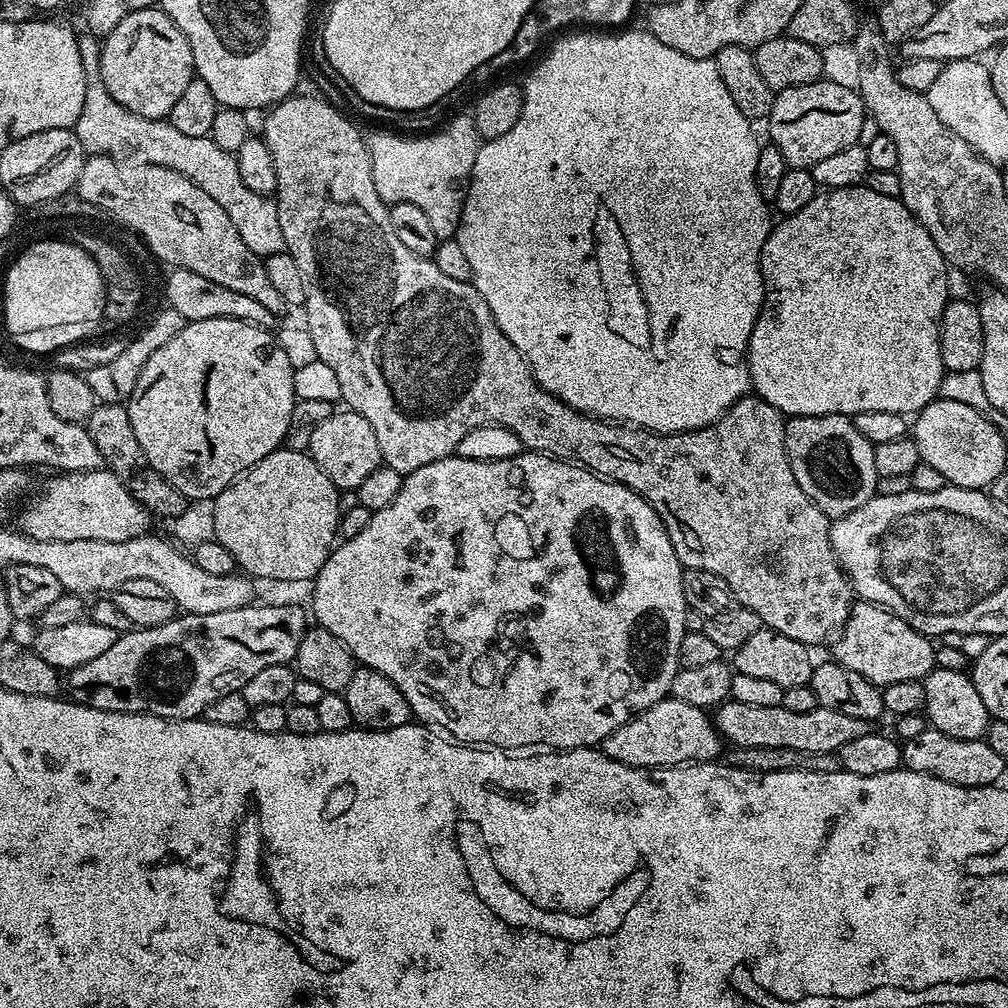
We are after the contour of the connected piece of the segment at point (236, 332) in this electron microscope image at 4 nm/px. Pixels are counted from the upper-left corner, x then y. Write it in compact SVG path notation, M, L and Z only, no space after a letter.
M206 318L185 323L184 329L177 334L162 350L158 350L146 366L142 366L142 374L138 374L138 386L134 386L134 394L127 402L127 410L130 414L130 426L134 426L134 438L138 438L138 446L142 446L144 459L166 482L170 482L189 501L211 501L222 490L226 490L239 476L243 476L248 469L258 463L266 454L275 452L284 444L284 435L290 426L290 410L296 405L294 394L294 370L290 366L290 358L282 351L282 346L275 335L267 328L260 328L257 324L248 324L245 320L234 318Z

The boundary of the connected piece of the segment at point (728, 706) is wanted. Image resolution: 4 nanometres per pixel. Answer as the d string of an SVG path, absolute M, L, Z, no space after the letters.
M729 699L715 709L714 722L717 731L729 745L738 748L765 748L774 746L782 750L798 750L806 754L839 753L846 742L862 738L870 730L869 721L842 714L839 710L826 710L817 706L808 713L798 713L778 706L745 706Z

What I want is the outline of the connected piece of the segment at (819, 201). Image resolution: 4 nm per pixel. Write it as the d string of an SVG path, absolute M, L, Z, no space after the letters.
M867 186L829 188L817 191L816 197L807 206L802 206L802 210L798 210L792 216L783 217L773 227L772 231L769 232L766 242L762 246L760 269L762 270L762 278L764 279L764 305L760 307L760 313L754 322L754 330L750 334L748 355L746 357L748 361L748 379L751 387L754 389L755 395L760 396L766 402L770 402L770 406L774 406L788 418L794 416L846 416L854 418L862 410L890 410L890 414L902 414L907 417L909 414L921 412L925 406L937 399L940 383L944 381L946 375L946 369L942 362L942 350L940 349L940 323L942 322L942 310L948 305L950 299L950 293L948 293L948 272L950 273L950 265L944 259L944 255L938 250L938 246L934 246L934 238L930 238L926 226L922 226L922 222L918 222L918 218L914 218L914 214L906 207L903 200L899 198L886 198L886 194L878 194L875 190L867 188Z

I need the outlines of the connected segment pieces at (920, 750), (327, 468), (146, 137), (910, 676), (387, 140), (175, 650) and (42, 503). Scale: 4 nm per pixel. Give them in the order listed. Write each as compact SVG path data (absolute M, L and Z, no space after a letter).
M929 726L922 730L922 734L903 741L902 764L911 772L930 774L934 778L942 778L963 788L986 788L999 781L996 779L1004 772L1006 757L997 754L983 738L979 740L950 738Z
M351 410L333 411L326 422L322 422L316 427L316 431L310 438L308 455L312 457L314 463L321 468L334 482L334 486L341 490L354 490L366 482L374 470L381 467L382 461L378 450L378 438L374 438L374 429L370 427L370 422L362 418L358 413Z
M96 38L89 41L89 44L84 42L80 45L82 70L86 74L88 85L86 102L82 102L82 114L78 114L78 122L74 125L76 137L78 142L82 142L85 153L88 156L103 154L124 166L137 160L140 166L153 164L174 170L206 190L206 194L210 194L210 198L214 198L214 202L226 210L230 222L234 222L234 230L242 234L242 242L246 242L246 246L250 246L256 256L267 258L275 252L285 251L275 199L269 198L265 193L250 190L246 182L242 182L235 155L222 150L222 146L212 141L211 135L190 138L190 134L174 130L167 119L142 118L126 110L126 106L114 102L100 80L101 41Z
M869 600L853 603L843 630L831 641L831 648L831 659L837 664L846 666L846 670L855 670L877 686L923 680L936 667L933 641L895 616L890 609L871 604Z
M471 115L454 117L441 132L436 132L433 136L420 136L417 140L411 140L408 136L395 136L392 132L376 132L373 136L369 135L367 141L374 186L378 186L378 194L385 204L391 206L410 202L418 206L418 210L423 210L426 218L430 218L430 226L434 226L437 238L453 239L460 228L460 215L464 209L464 200L468 197L468 182L472 178L474 158L482 143Z
M259 602L238 610L222 610L218 614L198 614L197 616L180 614L175 620L165 624L159 624L153 628L136 628L133 631L120 634L104 654L99 654L98 658L94 658L93 661L78 665L67 673L66 692L68 688L67 695L75 703L86 704L107 712L143 712L150 716L161 716L167 720L195 720L203 717L206 706L210 706L210 702L222 698L222 694L238 692L242 686L246 686L246 682L250 682L250 678L254 678L254 674L258 674L258 670L262 670L265 666L291 665L296 659L298 642L302 642L305 632L310 627L310 620L306 612L305 616L303 610L296 604L259 604Z
M104 468L89 472L60 472L52 474L40 492L20 512L19 531L30 538L58 542L126 542L149 531L150 513Z

